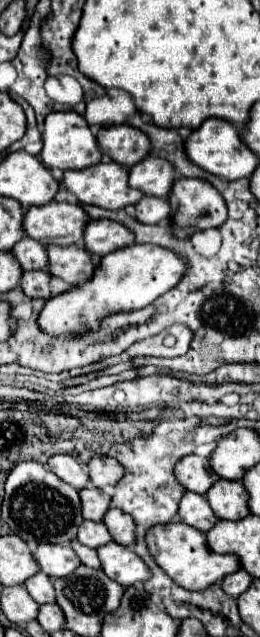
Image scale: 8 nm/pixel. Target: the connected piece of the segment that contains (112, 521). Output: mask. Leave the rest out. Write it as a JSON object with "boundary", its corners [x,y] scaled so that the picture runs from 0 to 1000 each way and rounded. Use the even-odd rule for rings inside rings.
{"boundary":[[[419,797],[396,810],[396,823],[412,826],[435,851],[450,851],[465,857],[512,857],[519,819],[512,819],[512,813],[496,813],[496,807],[481,807],[473,801],[450,801],[450,797]]]}

